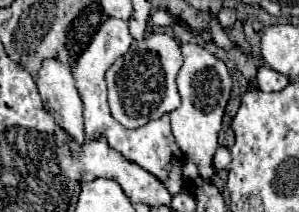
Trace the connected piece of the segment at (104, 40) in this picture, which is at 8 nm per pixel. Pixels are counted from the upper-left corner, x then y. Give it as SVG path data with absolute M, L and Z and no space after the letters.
M106 18L92 42L88 44L88 48L78 56L72 74L76 80L76 88L80 92L80 98L84 102L84 130L86 130L86 138L98 138L104 136L108 140L108 144L118 150L124 158L128 158L130 162L136 162L138 166L142 166L144 170L148 170L150 174L154 174L166 188L168 192L174 196L180 190L186 188L186 178L182 176L182 164L184 164L184 154L180 152L172 132L170 132L170 120L166 114L162 114L162 118L148 122L146 126L140 126L138 130L130 130L126 126L122 126L118 120L112 118L110 108L108 108L108 100L106 100L106 82L104 82L104 74L106 70L112 66L112 62L116 58L120 58L122 54L128 52L132 42L132 36L128 32L128 22L124 20L116 20L116 18Z

